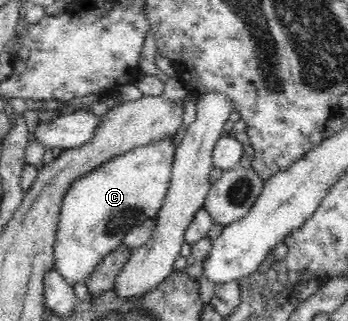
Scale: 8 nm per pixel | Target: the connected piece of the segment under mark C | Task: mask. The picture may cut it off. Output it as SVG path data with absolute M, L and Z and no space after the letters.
M174 136L145 147L138 147L100 164L100 167L78 178L72 187L68 188L59 213L53 253L53 267L66 280L66 283L70 286L75 286L77 283L86 285L87 280L92 276L92 271L98 267L98 263L104 259L104 256L121 246L127 233L137 228L145 219L158 215L170 187L177 147L174 144Z

